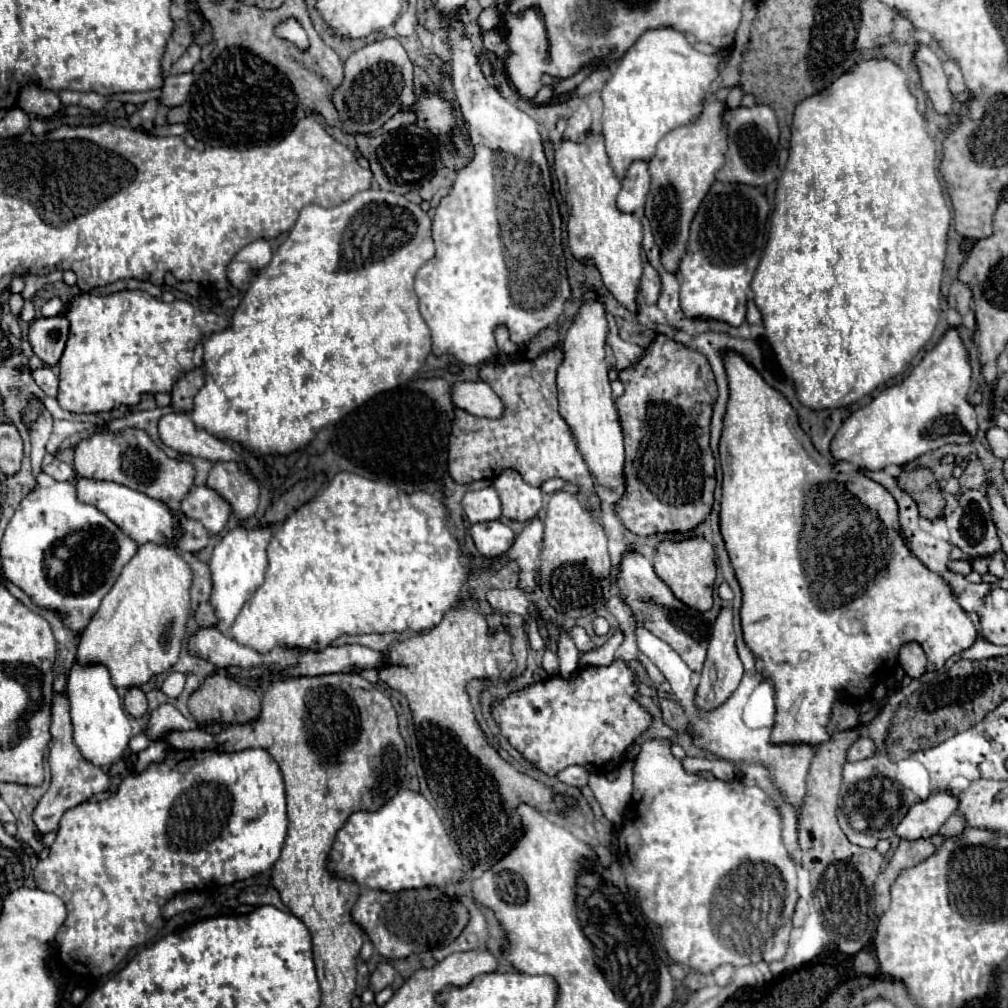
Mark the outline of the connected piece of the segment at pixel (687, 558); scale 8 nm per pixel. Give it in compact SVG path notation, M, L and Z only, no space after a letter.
M696 537L696 539L686 539L680 543L662 541L656 549L656 555L654 555L654 571L672 589L672 593L680 601L684 601L688 607L698 609L698 611L712 609L716 561L714 561L714 549L706 539Z

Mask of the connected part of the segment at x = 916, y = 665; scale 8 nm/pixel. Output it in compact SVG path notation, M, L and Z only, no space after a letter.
M908 641L898 651L898 663L910 677L920 677L926 671L926 653L916 641Z

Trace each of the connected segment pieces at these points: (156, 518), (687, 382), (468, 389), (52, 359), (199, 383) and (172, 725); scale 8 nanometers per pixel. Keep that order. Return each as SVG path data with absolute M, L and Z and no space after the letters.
M76 475L74 487L76 487L76 495L80 497L80 501L84 501L86 505L96 505L96 509L100 509L110 521L114 521L138 545L148 543L148 541L152 543L172 543L174 541L174 515L168 511L168 507L162 501L152 499L120 483L94 481L94 479L80 477L80 475Z
M658 335L656 341L648 347L644 359L634 367L634 369L626 369L618 375L618 379L624 383L624 395L616 399L616 409L620 413L620 421L624 427L624 443L626 443L626 493L620 499L620 519L626 525L628 531L640 535L640 537L648 537L648 535L656 535L656 533L690 533L694 531L712 511L712 503L714 503L714 487L716 487L716 477L714 477L714 457L708 445L708 437L710 437L710 415L712 415L712 405L718 397L716 391L716 383L714 383L714 375L712 369L708 365L708 359L704 355L700 355L698 351L692 351L688 347L684 347L682 343L666 337L666 335Z
M484 381L480 383L454 383L452 385L452 399L458 409L464 409L476 417L496 419L504 415L504 403L492 387Z
M64 315L40 317L32 323L28 333L32 351L46 363L56 365L62 357L66 339L68 339L68 319Z
M204 369L186 373L172 389L172 407L176 411L190 411L194 407L196 393L204 387Z
M160 705L156 711L150 713L150 723L148 723L148 729L146 733L152 737L152 739L160 739L164 737L166 733L175 730L190 730L192 729L192 721L184 719L180 711L176 711L176 707L172 705Z

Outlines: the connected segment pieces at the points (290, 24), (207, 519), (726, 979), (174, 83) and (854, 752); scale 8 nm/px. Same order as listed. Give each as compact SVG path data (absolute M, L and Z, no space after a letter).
M290 17L290 19L284 19L284 21L276 27L276 37L294 43L300 51L308 49L308 45L310 45L304 27L302 27L296 19L292 19L292 17Z
M192 487L186 495L184 503L184 515L188 519L200 521L212 535L220 533L232 515L230 503L214 489L210 487Z
M722 965L714 971L714 981L720 985L720 987L726 987L732 983L732 975L734 975L734 967L732 965Z
M184 73L184 75L176 75L176 77L168 77L164 81L164 87L162 87L162 97L160 97L160 103L168 105L168 107L176 107L176 105L182 105L190 93L190 87L192 87L192 73Z
M860 737L850 749L848 749L848 761L858 761L874 755L874 741L868 737Z

